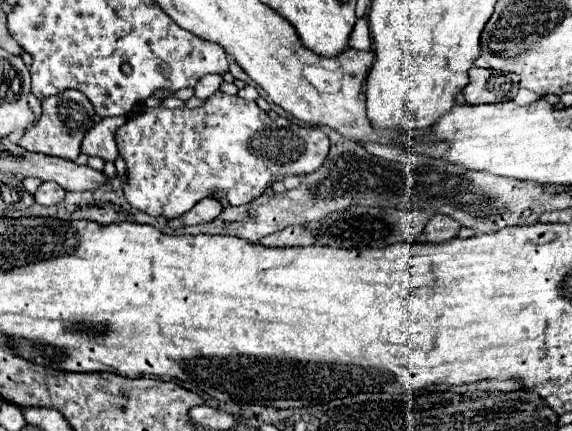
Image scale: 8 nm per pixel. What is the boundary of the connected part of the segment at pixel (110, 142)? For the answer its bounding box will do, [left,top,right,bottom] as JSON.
[82,118,126,160]

